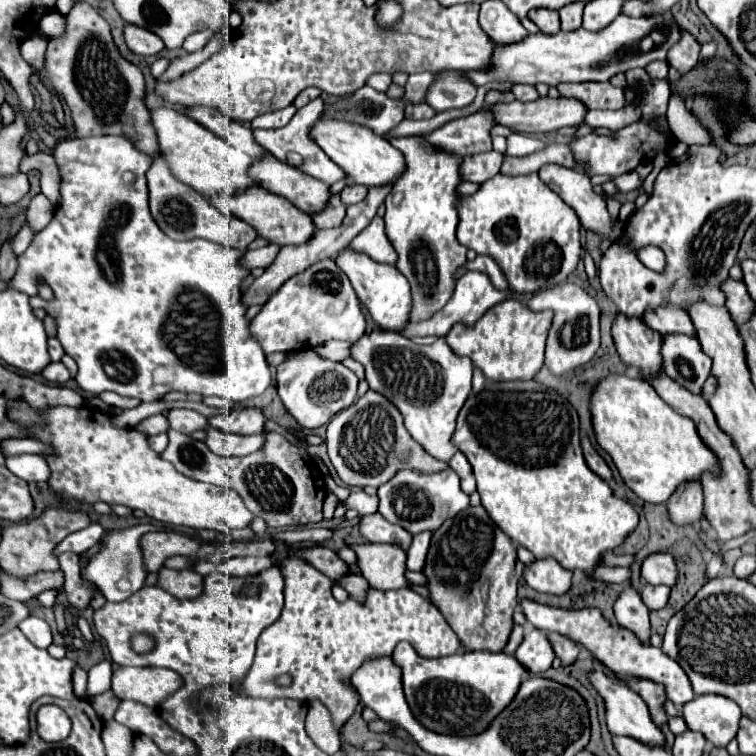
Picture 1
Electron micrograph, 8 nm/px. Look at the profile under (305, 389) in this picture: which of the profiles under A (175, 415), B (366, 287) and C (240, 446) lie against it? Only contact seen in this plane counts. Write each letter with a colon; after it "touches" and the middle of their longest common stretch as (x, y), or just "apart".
A: apart
B: apart
C: apart

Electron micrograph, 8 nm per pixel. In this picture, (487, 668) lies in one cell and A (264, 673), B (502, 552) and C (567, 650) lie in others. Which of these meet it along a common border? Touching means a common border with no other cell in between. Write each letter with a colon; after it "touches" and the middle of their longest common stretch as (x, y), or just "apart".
A: touches (422, 654)
B: touches (483, 650)
C: apart

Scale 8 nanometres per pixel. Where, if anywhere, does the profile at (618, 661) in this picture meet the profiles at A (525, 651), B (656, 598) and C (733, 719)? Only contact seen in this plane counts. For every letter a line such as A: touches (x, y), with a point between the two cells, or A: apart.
A: touches (538, 629)
B: apart
C: touches (687, 702)

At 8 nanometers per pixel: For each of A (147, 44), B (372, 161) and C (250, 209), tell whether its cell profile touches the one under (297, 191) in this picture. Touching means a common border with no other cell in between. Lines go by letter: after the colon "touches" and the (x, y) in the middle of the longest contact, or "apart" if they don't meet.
A: apart
B: apart
C: touches (287, 200)

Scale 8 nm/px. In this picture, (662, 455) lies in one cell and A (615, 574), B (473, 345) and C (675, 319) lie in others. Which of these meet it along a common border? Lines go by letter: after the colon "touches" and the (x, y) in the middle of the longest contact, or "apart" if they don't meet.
A: apart
B: apart
C: apart

